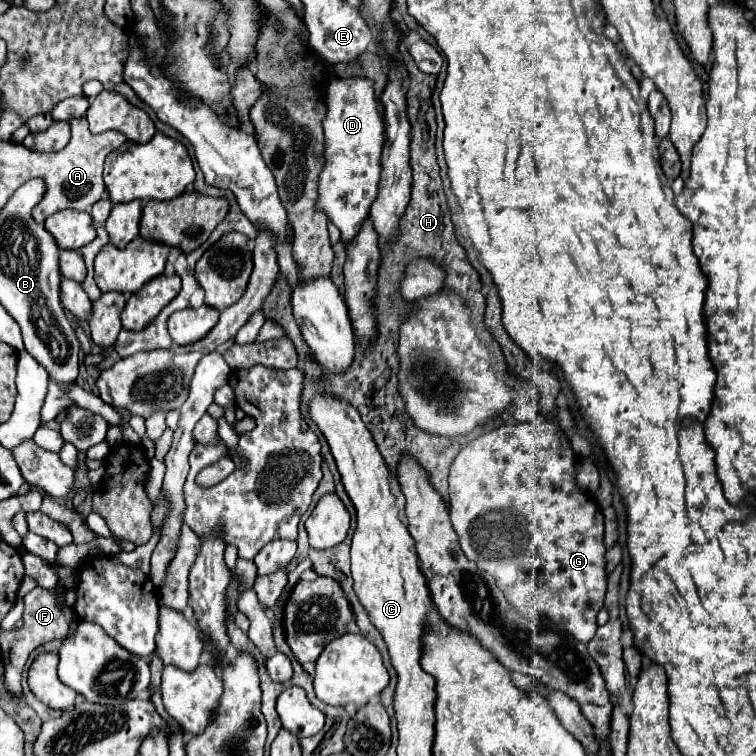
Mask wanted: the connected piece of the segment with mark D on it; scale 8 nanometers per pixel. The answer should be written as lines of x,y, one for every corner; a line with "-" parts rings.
334,78
328,86
326,106
328,106
328,114
326,114
324,124
322,124
324,134
326,134
326,140
324,140
324,168
320,172
316,210
324,212
328,216
328,220
334,226
338,226
338,230
342,232
342,236
340,236
342,242
348,244
360,232
362,224
370,216
372,200
376,200
378,180
380,180
380,154
382,154
382,146
384,146
384,136
382,136
384,124
382,124
382,118
380,118
378,104
374,100
372,82
366,80
366,78
348,78
348,80

